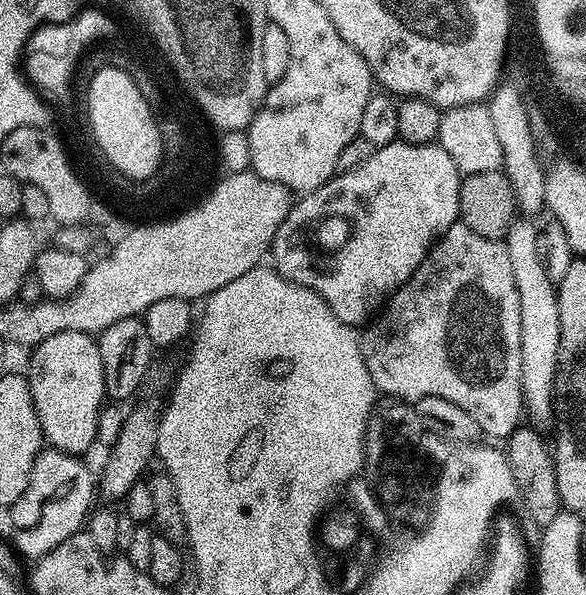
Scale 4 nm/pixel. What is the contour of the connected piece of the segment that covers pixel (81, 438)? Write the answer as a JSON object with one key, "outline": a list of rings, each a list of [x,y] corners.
{"outline":[[[85,331],[53,333],[53,337],[45,337],[45,341],[38,343],[30,355],[31,364],[25,368],[25,374],[44,440],[59,451],[82,456],[83,451],[96,446],[99,411],[105,406],[105,381],[98,342]]]}

